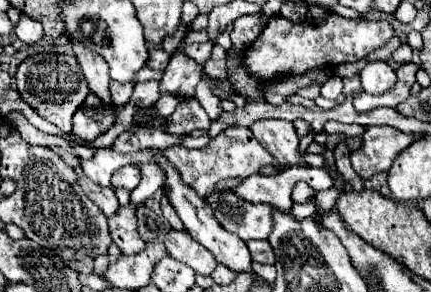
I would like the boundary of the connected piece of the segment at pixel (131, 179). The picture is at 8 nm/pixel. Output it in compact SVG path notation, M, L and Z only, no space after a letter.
M129 164L129 166L123 166L119 168L113 176L111 176L111 186L117 190L117 188L125 188L125 190L135 190L139 186L139 180L141 180L141 172L137 166Z

